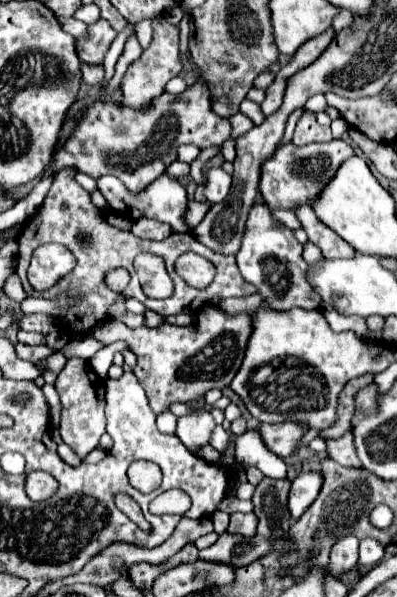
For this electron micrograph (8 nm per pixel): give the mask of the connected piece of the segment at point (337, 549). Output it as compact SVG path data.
M342 537L338 545L334 545L330 553L330 575L340 577L348 573L358 563L358 539L356 537Z

